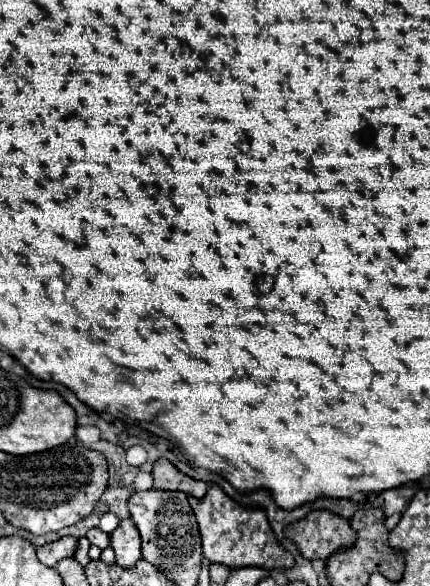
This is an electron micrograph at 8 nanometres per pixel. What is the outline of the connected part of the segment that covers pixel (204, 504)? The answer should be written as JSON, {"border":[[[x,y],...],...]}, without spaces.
{"border":[[[219,485],[209,487],[207,495],[201,499],[189,497],[189,503],[191,503],[197,523],[199,523],[199,531],[201,531],[201,539],[203,539],[203,555],[211,563],[229,565],[231,569],[247,567],[247,565],[263,567],[263,569],[293,567],[293,563],[295,563],[293,555],[285,547],[281,547],[281,543],[277,541],[277,537],[269,525],[267,513],[263,509],[239,505],[229,495],[225,495]]]}

